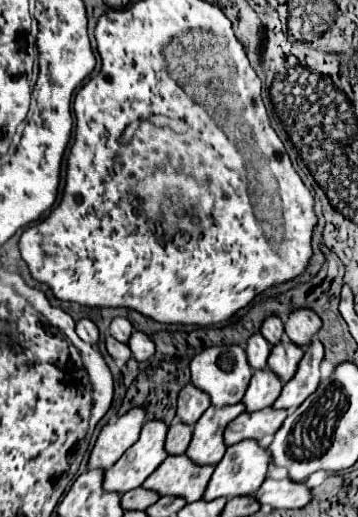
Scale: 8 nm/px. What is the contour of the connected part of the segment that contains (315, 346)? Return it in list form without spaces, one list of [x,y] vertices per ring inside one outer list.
[[[313,340],[313,344],[309,344],[309,348],[301,358],[301,364],[297,366],[293,380],[289,380],[289,384],[283,386],[283,392],[275,400],[273,408],[301,406],[301,402],[317,390],[321,358],[323,358],[323,344],[319,340]]]

